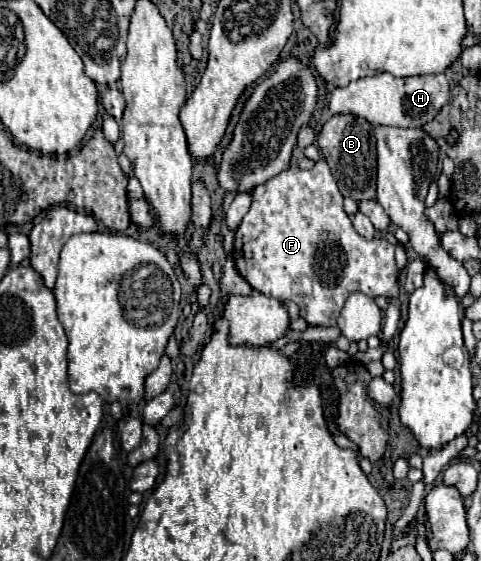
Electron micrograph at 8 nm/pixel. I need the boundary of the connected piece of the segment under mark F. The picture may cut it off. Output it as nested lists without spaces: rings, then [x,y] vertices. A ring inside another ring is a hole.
[[[319,160],[311,170],[301,170],[297,164],[291,164],[281,174],[257,186],[251,196],[253,204],[235,232],[233,258],[239,274],[251,284],[253,290],[271,298],[293,300],[301,308],[301,318],[309,326],[335,326],[335,318],[339,316],[347,294],[355,290],[371,298],[395,298],[399,294],[395,246],[381,238],[367,240],[355,232],[343,210],[343,196],[325,160]]]

